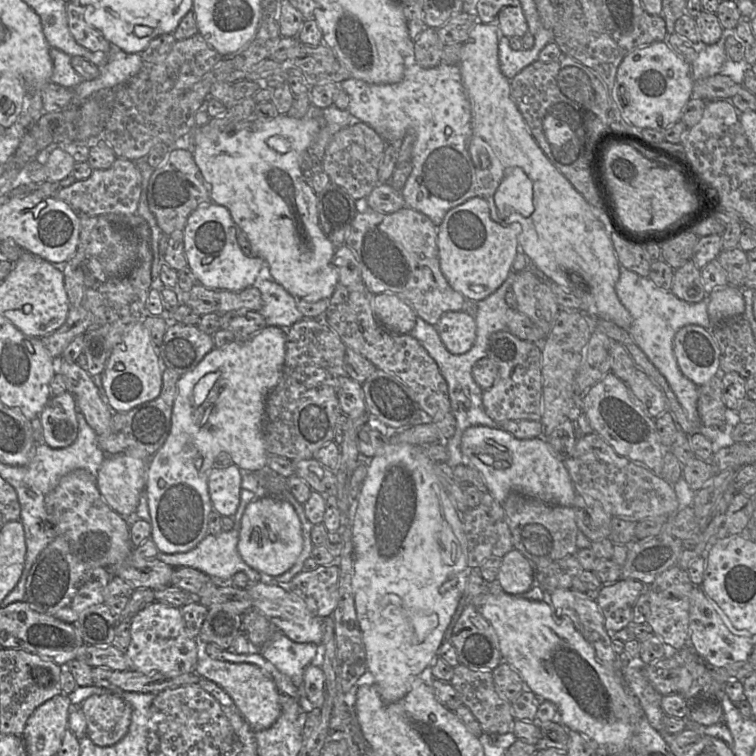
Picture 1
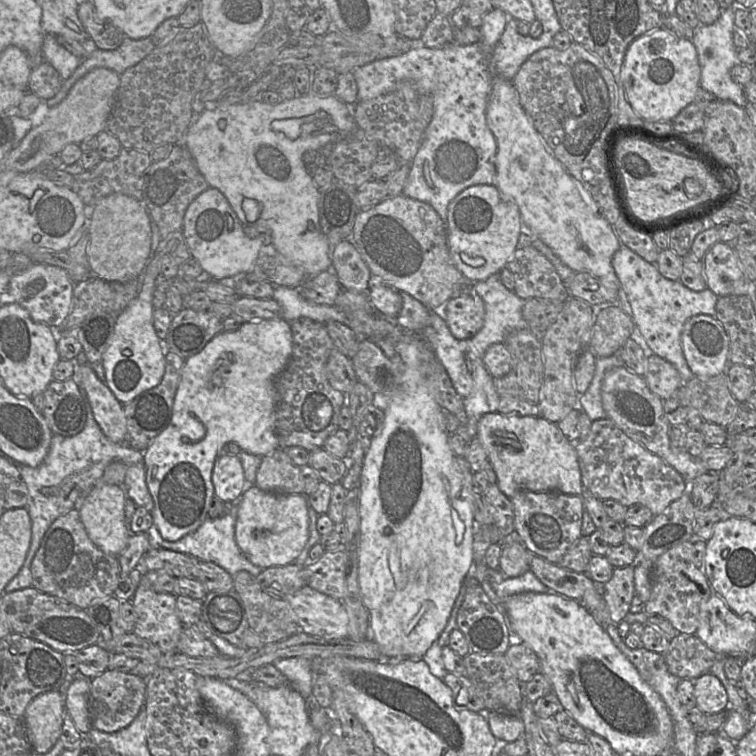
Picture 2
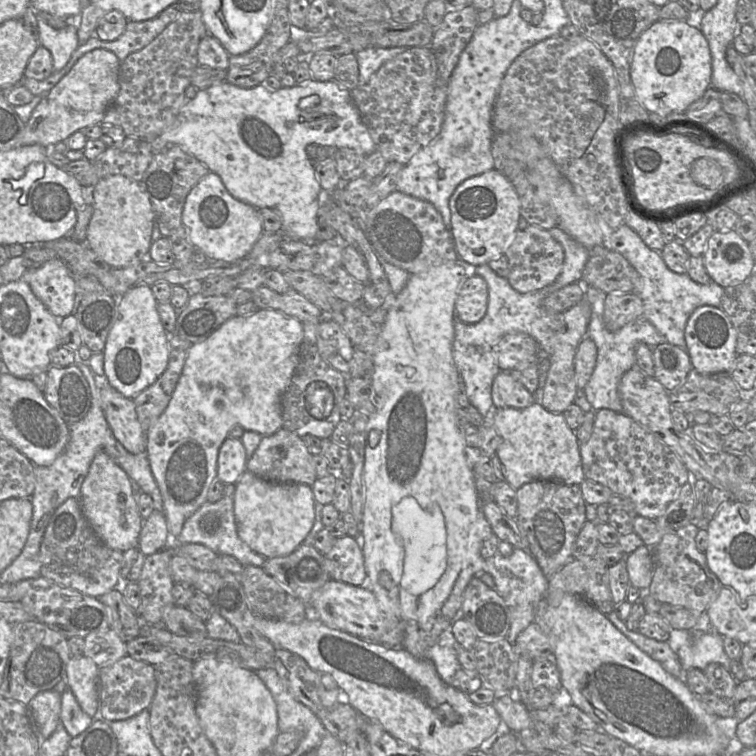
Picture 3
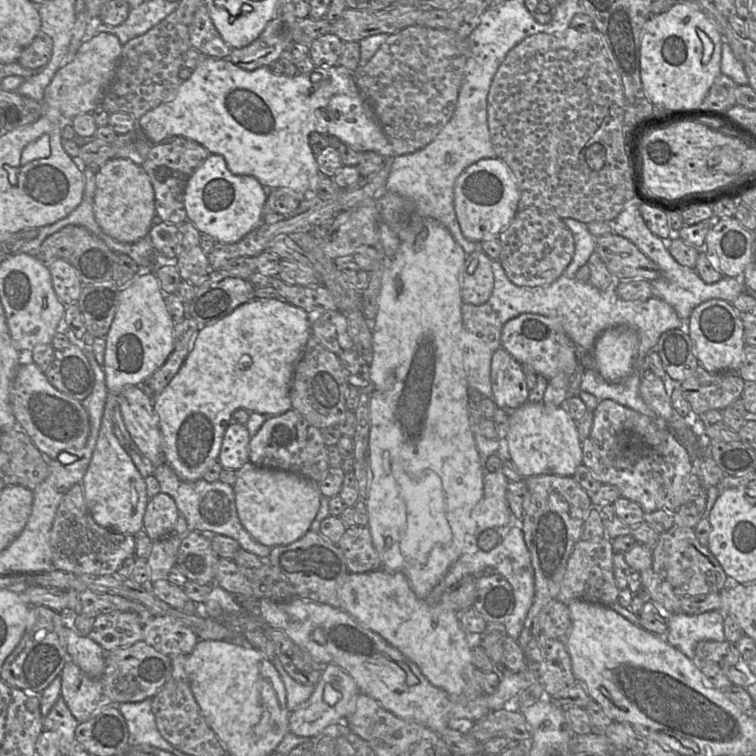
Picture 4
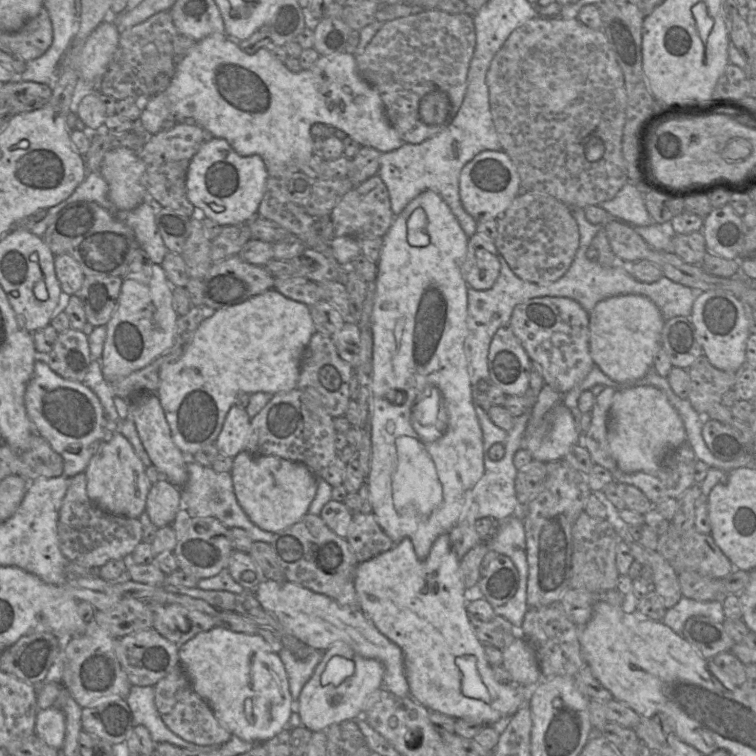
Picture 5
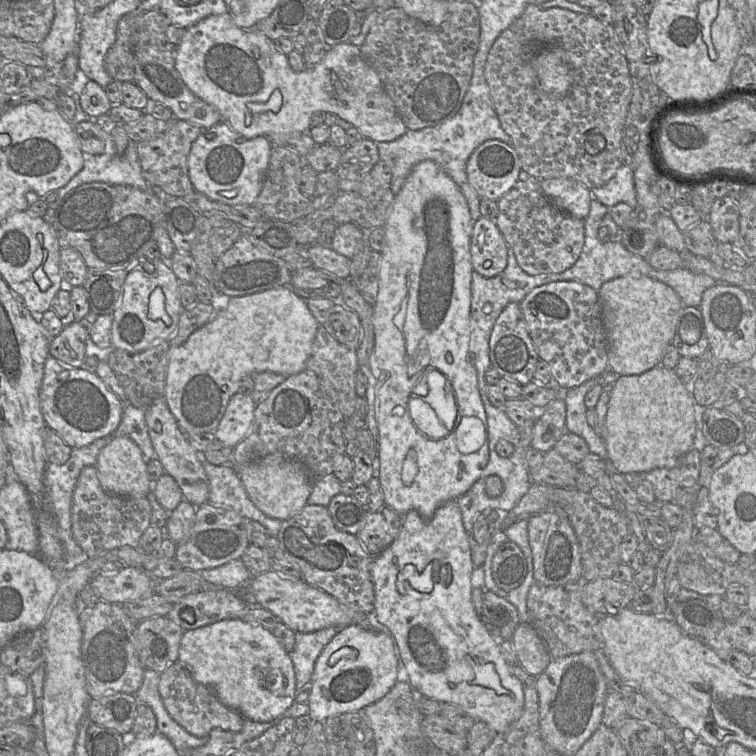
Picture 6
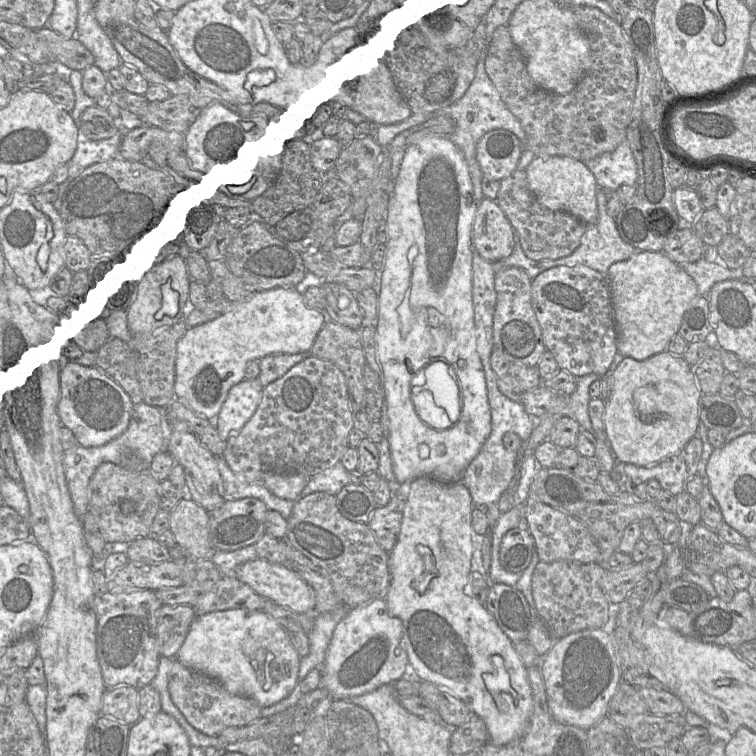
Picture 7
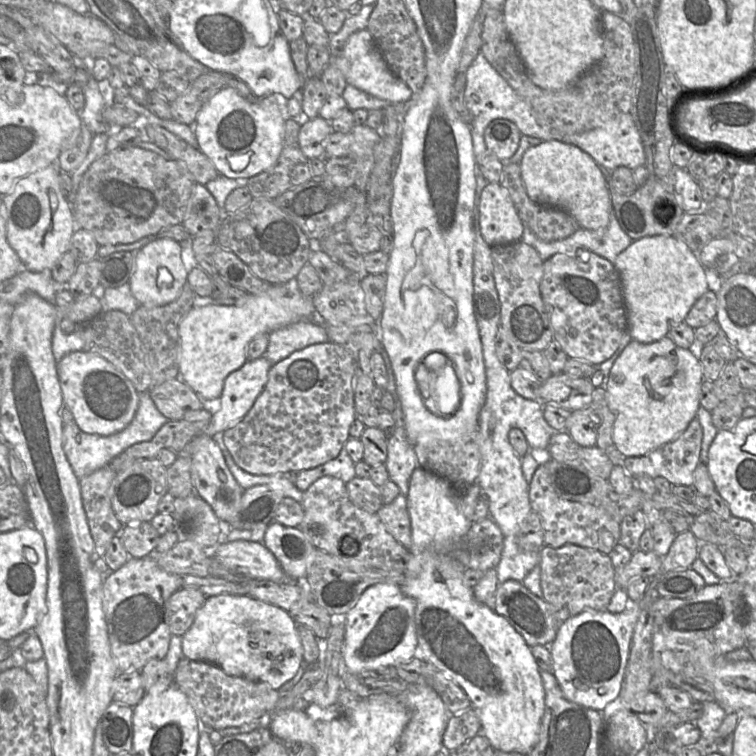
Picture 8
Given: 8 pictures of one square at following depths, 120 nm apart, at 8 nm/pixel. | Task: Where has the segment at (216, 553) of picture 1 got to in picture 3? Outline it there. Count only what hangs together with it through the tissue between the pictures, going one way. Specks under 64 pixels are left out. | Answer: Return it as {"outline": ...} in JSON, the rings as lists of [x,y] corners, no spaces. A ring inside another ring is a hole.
{"outline":[[[224,495],[220,500],[210,503],[203,503],[191,516],[189,516],[180,534],[171,538],[177,544],[202,544],[218,555],[230,555],[236,558],[241,564],[262,567],[266,558],[254,552],[238,536],[237,526],[234,516],[233,497]]]}

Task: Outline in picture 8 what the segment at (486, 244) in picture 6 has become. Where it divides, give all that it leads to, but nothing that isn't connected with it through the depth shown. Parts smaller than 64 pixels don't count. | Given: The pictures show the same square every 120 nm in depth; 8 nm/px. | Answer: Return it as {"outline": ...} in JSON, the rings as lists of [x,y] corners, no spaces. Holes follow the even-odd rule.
{"outline":[[[487,183],[484,187],[479,213],[481,235],[491,248],[522,240],[522,220],[508,191],[500,183]]]}

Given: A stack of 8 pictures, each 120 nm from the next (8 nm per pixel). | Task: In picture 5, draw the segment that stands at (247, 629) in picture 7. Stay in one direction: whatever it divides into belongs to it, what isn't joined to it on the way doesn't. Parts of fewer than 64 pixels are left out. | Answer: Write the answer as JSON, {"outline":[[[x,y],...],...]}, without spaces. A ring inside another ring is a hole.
{"outline":[[[214,627],[197,634],[179,647],[180,666],[195,692],[204,699],[220,724],[233,736],[252,743],[267,741],[280,733],[292,716],[292,697],[285,667],[277,653],[260,635],[236,633]]]}

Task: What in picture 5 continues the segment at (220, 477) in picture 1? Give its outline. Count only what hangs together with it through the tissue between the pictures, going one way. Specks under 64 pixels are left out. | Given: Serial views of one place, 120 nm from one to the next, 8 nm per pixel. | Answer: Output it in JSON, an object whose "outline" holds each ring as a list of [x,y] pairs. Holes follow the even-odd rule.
{"outline":[[[234,405],[229,410],[216,440],[219,453],[235,458],[245,450],[250,432],[251,418],[246,409]]]}

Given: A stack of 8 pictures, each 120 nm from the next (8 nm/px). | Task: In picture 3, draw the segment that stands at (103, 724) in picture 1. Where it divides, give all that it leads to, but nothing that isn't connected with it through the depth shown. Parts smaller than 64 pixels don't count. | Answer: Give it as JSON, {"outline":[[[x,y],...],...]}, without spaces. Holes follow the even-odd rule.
{"outline":[[[128,655],[108,666],[99,667],[97,684],[99,698],[98,717],[93,718],[100,718],[106,722],[125,720],[137,715],[142,710],[149,709],[156,691],[156,685],[154,666],[144,661],[135,660]]]}

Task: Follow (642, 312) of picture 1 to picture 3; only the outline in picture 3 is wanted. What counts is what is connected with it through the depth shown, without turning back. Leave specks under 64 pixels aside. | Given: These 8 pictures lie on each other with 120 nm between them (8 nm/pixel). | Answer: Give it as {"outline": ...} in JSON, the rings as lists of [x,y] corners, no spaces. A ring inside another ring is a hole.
{"outline":[[[626,224],[613,230],[603,242],[605,247],[621,254],[636,272],[636,286],[632,292],[643,304],[642,316],[664,337],[665,341],[687,351],[685,327],[690,315],[702,306],[720,307],[724,288],[714,282],[699,284],[686,273],[671,271],[660,252],[646,246],[638,234]]]}

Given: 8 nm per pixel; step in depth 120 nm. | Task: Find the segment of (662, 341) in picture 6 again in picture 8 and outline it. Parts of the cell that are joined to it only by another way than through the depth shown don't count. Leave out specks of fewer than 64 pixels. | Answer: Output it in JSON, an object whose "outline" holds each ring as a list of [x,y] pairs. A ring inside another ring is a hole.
{"outline":[[[658,235],[633,241],[621,252],[614,266],[619,274],[627,315],[627,331],[632,340],[648,344],[667,336],[669,330],[683,322],[693,304],[708,291],[706,268],[698,255],[685,243],[672,236]]]}

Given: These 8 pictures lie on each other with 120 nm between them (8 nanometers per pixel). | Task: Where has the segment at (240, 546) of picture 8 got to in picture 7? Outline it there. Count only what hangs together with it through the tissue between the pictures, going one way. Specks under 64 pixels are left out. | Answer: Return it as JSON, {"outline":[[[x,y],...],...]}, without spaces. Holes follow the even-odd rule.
{"outline":[[[256,558],[241,564],[235,577],[255,593],[297,613],[313,613],[315,593],[292,569]]]}

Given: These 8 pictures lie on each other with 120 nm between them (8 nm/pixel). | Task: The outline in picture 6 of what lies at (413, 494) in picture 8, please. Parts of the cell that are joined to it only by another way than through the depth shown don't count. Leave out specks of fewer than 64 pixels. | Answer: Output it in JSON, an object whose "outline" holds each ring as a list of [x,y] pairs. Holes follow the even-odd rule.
{"outline":[[[451,499],[437,508],[433,516],[425,520],[415,510],[408,511],[403,516],[403,522],[398,536],[380,554],[374,557],[371,567],[371,577],[374,585],[373,615],[368,615],[370,627],[388,631],[398,648],[399,658],[406,669],[408,682],[418,696],[432,698],[439,702],[448,702],[458,705],[474,719],[485,722],[496,733],[506,730],[522,713],[524,706],[524,692],[520,680],[513,674],[509,664],[503,657],[499,641],[494,640],[484,624],[478,618],[472,603],[471,575],[474,569],[471,560],[471,536],[463,526],[458,499]]]}

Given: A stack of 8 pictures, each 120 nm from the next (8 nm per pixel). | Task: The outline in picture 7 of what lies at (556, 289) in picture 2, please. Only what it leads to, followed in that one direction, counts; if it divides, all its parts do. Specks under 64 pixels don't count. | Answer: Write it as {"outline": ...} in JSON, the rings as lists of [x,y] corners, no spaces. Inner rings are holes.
{"outline":[[[516,169],[500,181],[496,202],[518,236],[524,254],[533,261],[556,260],[571,255],[586,231],[587,225],[575,216],[542,206],[528,188],[526,171]]]}

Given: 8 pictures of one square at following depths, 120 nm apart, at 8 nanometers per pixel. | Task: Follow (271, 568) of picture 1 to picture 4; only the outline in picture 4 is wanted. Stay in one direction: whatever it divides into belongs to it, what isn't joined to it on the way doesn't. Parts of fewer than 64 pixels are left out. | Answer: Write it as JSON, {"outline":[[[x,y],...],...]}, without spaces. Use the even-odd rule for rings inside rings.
{"outline":[[[249,461],[236,471],[233,489],[242,526],[256,541],[270,548],[302,538],[310,530],[322,497],[318,483],[307,477],[256,466]]]}

